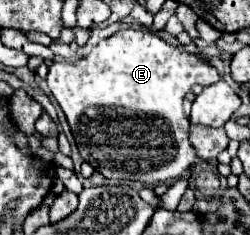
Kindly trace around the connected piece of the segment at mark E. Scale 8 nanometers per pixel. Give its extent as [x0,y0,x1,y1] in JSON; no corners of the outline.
[46,27,220,185]

